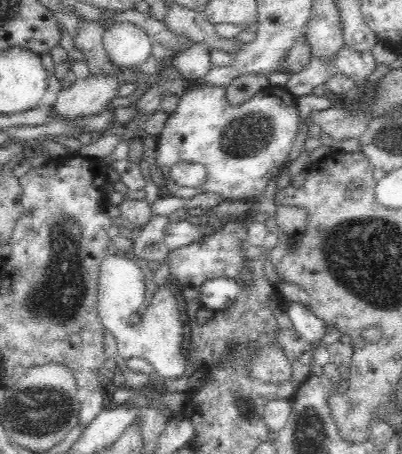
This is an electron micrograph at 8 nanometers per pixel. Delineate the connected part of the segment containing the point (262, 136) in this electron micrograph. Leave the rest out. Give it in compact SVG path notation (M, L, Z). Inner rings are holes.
M191 84L180 96L179 104L172 113L167 113L164 127L156 136L155 169L160 182L171 195L183 199L192 199L201 192L211 192L227 202L254 201L262 195L272 176L278 175L280 169L291 156L293 141L297 136L299 113L295 109L295 97L284 86L268 84L249 100L233 106L226 99L226 87L214 84ZM179 162L203 164L207 168L206 183L197 188L180 187L171 177L170 170Z

